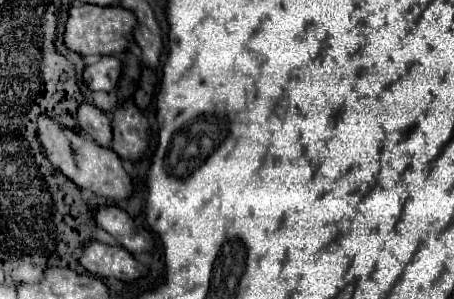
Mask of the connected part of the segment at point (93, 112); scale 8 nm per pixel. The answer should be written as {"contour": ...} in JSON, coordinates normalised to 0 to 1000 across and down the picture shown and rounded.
{"contour":[[[181,348],[172,361],[172,408],[176,428],[198,448],[211,482],[220,488],[242,488],[247,482],[247,415],[242,395],[211,355],[203,348]]]}

